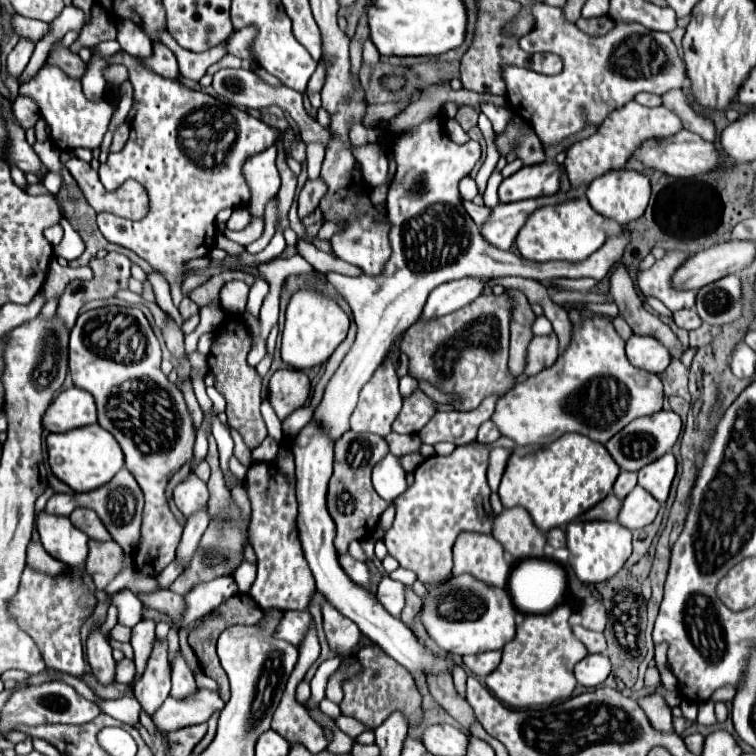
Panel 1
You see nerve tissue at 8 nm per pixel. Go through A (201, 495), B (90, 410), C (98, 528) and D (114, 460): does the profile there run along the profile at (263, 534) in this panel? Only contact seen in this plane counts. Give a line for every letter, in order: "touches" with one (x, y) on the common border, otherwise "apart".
A: apart
B: apart
C: apart
D: apart

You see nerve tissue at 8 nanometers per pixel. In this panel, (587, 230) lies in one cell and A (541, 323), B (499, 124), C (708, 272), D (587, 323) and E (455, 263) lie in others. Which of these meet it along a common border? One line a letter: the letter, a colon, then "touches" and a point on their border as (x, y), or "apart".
A: apart
B: apart
C: apart
D: apart
E: touches (564, 261)

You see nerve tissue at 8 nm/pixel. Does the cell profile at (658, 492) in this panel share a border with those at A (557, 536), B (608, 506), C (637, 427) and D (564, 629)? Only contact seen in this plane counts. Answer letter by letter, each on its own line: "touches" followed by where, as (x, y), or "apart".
A: apart
B: apart
C: touches (654, 461)
D: apart

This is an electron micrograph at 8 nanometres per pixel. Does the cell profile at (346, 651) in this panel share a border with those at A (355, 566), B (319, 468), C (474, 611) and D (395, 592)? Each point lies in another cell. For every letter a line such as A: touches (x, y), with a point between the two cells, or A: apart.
A: apart
B: touches (345, 616)
C: apart
D: apart

